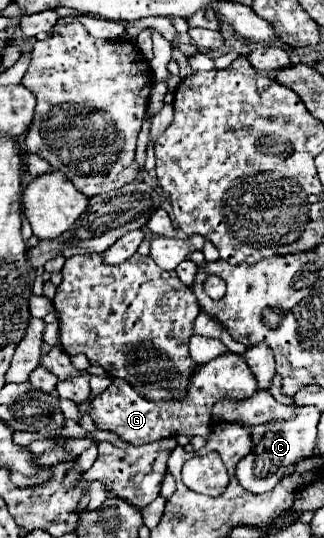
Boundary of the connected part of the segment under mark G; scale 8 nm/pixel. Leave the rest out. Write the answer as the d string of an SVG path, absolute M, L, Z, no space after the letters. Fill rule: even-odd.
M223 353L195 369L191 375L191 385L187 387L187 395L179 401L151 401L139 397L127 381L119 381L117 377L111 385L99 393L91 401L91 417L99 425L99 429L115 431L121 439L129 441L131 445L145 445L147 441L159 441L165 437L177 435L201 435L209 437L213 433L213 417L211 409L219 399L233 399L243 401L257 391L257 381L247 363L237 353Z

